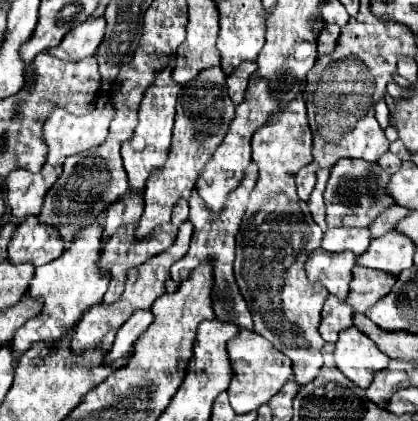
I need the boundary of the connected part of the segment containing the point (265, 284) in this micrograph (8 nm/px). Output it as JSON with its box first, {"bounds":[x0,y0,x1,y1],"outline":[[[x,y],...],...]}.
{"bounds":[234,82,328,386],"outline":[[[306,82],[300,84],[298,96],[284,110],[270,114],[266,126],[258,128],[252,136],[252,160],[260,172],[252,190],[254,200],[246,208],[236,236],[234,260],[236,284],[252,312],[254,332],[270,340],[276,350],[292,360],[298,386],[312,382],[322,368],[320,350],[324,340],[320,340],[318,326],[324,300],[328,298],[322,284],[308,284],[304,276],[304,260],[320,246],[324,234],[312,220],[306,202],[296,196],[294,184],[296,172],[312,162],[312,132],[306,118],[304,88]]]}

